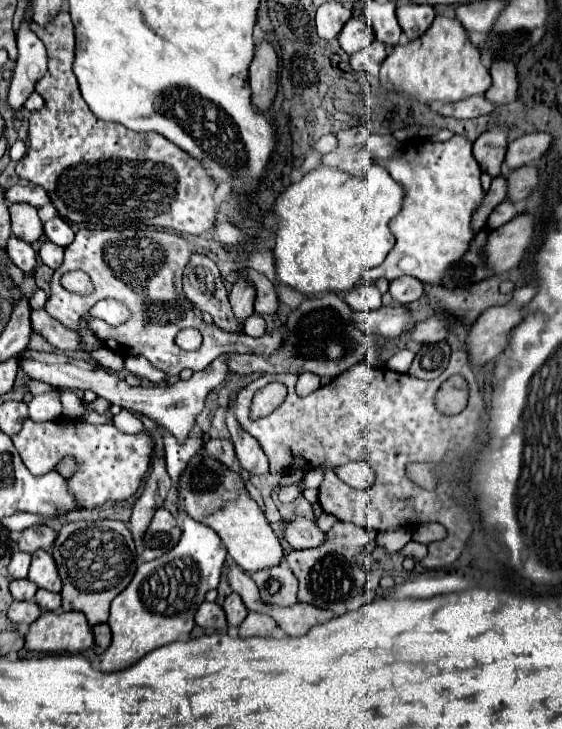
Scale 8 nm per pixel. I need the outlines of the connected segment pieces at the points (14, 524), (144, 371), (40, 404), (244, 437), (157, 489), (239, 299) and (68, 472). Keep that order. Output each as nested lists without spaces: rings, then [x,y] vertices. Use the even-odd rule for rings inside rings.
[[[14,513],[10,517],[4,517],[2,521],[4,521],[4,527],[10,529],[12,533],[20,533],[20,531],[24,531],[36,523],[48,523],[48,519],[42,519],[34,513]]]
[[[126,357],[126,369],[128,369],[132,375],[136,375],[136,377],[150,379],[152,383],[162,383],[162,381],[166,381],[166,377],[168,377],[164,371],[152,367],[150,361],[144,359],[144,357]]]
[[[44,393],[44,395],[34,395],[32,401],[28,403],[30,407],[30,419],[34,421],[54,421],[56,417],[62,415],[62,405],[58,399],[58,393]]]
[[[232,395],[232,401],[230,401],[230,407],[228,407],[226,425],[230,429],[232,443],[236,447],[236,457],[240,461],[242,469],[248,471],[250,475],[264,475],[264,473],[268,473],[268,459],[266,459],[262,447],[254,441],[254,437],[250,433],[244,433],[244,429],[234,419],[232,403],[234,403],[234,395]]]
[[[154,457],[146,485],[144,485],[140,497],[136,499],[136,505],[132,509],[132,519],[130,519],[130,531],[138,545],[142,543],[142,537],[144,537],[156,509],[164,503],[170,487],[172,487],[172,479],[168,477],[164,457]]]
[[[238,281],[230,291],[230,305],[234,311],[234,317],[240,325],[244,325],[246,317],[254,313],[254,289],[246,281]]]
[[[64,457],[60,463],[58,463],[58,473],[62,477],[72,477],[72,473],[76,473],[78,465],[76,465],[76,459],[74,457]]]

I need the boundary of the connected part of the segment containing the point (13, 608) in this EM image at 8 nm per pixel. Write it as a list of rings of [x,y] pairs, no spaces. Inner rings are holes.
[[[14,601],[8,609],[8,619],[14,623],[34,623],[40,617],[40,607],[34,601]]]

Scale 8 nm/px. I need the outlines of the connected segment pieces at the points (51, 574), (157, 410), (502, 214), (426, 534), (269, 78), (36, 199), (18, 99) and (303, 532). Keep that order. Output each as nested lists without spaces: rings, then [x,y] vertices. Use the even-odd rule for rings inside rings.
[[[42,549],[32,553],[32,565],[30,565],[28,579],[32,583],[36,583],[40,589],[48,589],[54,593],[60,593],[60,589],[62,589],[56,563],[54,563],[52,555],[48,551],[42,551]]]
[[[26,349],[20,355],[20,367],[24,369],[24,373],[28,377],[50,383],[60,389],[92,389],[98,397],[102,397],[110,403],[116,403],[124,409],[134,409],[146,417],[150,417],[158,425],[164,425],[174,437],[184,441],[196,421],[196,415],[204,407],[206,395],[214,387],[222,385],[224,379],[230,375],[228,357],[230,355],[220,355],[216,361],[212,361],[212,365],[208,365],[208,369],[194,373],[188,381],[178,381],[178,383],[166,385],[166,387],[128,387],[126,381],[120,379],[118,375],[108,373],[106,369],[96,367],[94,363],[88,363],[84,359],[72,359],[72,357],[58,355],[58,353],[40,353],[40,351],[32,351],[32,349]]]
[[[502,201],[502,203],[494,209],[494,213],[488,217],[488,229],[498,229],[500,225],[508,223],[508,221],[510,221],[512,217],[516,217],[516,215],[518,215],[516,205],[510,203],[510,201]]]
[[[420,523],[414,527],[414,533],[412,533],[414,541],[416,543],[422,543],[422,545],[428,545],[432,541],[440,541],[446,537],[446,529],[440,525],[440,523]]]
[[[260,41],[250,65],[252,101],[258,109],[266,111],[278,89],[278,55],[270,41]]]
[[[30,183],[28,185],[14,185],[14,187],[10,187],[6,191],[6,201],[10,201],[10,203],[24,201],[24,203],[30,203],[34,207],[42,207],[42,205],[50,203],[48,193],[44,193],[44,189],[40,189],[36,185],[30,185]]]
[[[24,23],[16,37],[18,37],[18,59],[8,91],[8,105],[14,111],[20,111],[24,107],[24,101],[34,91],[36,81],[46,73],[46,47]]]
[[[294,515],[284,525],[284,539],[290,543],[292,549],[310,549],[318,547],[324,541],[324,531],[316,525],[314,519]]]

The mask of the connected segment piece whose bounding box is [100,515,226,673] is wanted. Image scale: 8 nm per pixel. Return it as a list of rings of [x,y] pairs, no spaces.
[[[184,515],[178,545],[170,553],[140,565],[130,585],[112,601],[108,619],[112,643],[100,657],[100,671],[112,673],[126,669],[152,649],[174,643],[180,635],[188,635],[194,627],[196,609],[204,603],[204,595],[220,583],[224,561],[226,549],[220,537],[210,527]]]

